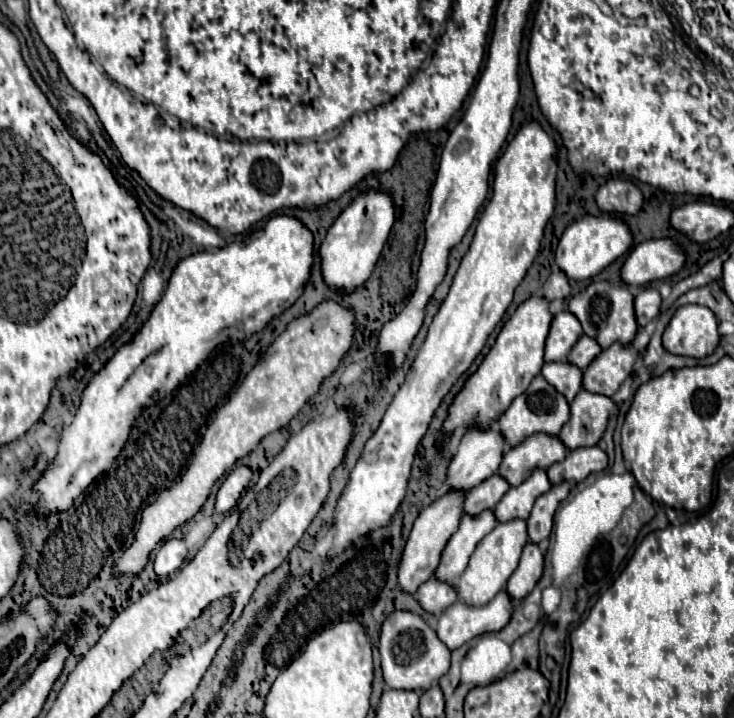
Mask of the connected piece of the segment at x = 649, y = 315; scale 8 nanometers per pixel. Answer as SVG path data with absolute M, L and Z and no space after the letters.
M646 288L636 294L634 300L634 310L636 310L636 320L640 326L646 326L648 322L656 320L660 314L662 306L662 296L656 288Z

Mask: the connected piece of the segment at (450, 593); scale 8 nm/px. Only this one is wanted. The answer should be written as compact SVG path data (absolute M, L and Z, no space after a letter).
M430 576L416 592L424 610L432 614L440 614L446 606L458 600L458 590L454 582L442 582L436 576Z

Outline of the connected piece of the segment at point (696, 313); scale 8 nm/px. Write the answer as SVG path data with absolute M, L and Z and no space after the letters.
M686 304L676 310L664 336L664 348L672 354L706 358L718 344L718 318L714 312L700 304Z

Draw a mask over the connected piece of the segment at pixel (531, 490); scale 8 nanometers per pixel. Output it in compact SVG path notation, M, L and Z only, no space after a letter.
M534 470L532 476L522 482L520 486L512 486L504 498L496 504L494 508L494 514L498 518L498 522L508 522L510 518L528 518L536 498L540 494L544 494L546 490L550 490L550 480L548 480L548 474L546 470Z

